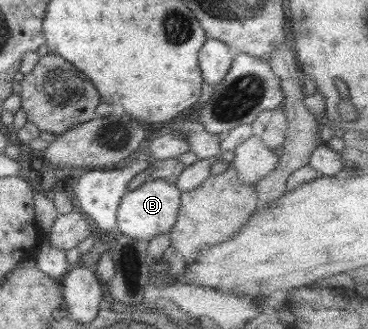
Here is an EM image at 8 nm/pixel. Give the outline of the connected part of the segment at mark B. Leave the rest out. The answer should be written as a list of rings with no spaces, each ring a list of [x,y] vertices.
[[[162,179],[146,182],[121,198],[117,214],[117,234],[148,242],[156,235],[168,234],[177,221],[180,203],[181,193],[176,185],[168,184]]]

